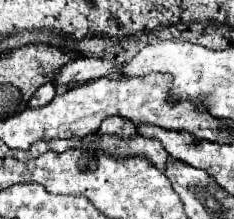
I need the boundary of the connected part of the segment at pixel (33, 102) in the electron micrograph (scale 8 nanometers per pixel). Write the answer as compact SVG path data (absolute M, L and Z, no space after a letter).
M48 82L48 84L44 84L44 86L40 86L38 90L36 90L36 94L30 98L30 108L38 108L38 106L46 106L48 102L52 102L52 98L54 98L56 94L54 94L54 86Z

